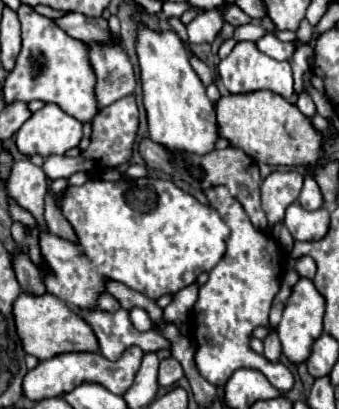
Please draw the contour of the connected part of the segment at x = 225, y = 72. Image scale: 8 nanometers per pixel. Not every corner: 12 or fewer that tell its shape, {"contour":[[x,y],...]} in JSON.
{"contour":[[252,41],[236,43],[220,61],[230,93],[268,89],[290,99],[288,61],[264,55]]}

